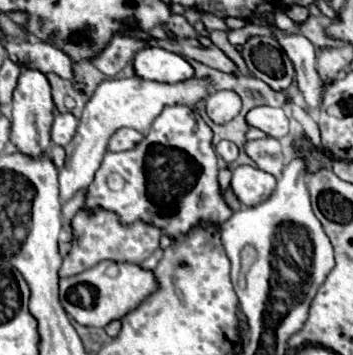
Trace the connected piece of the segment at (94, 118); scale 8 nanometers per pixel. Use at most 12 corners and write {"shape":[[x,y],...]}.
{"shape":[[209,77],[103,81],[59,171],[61,199],[89,187],[121,127],[147,135],[169,105],[195,107]]}

